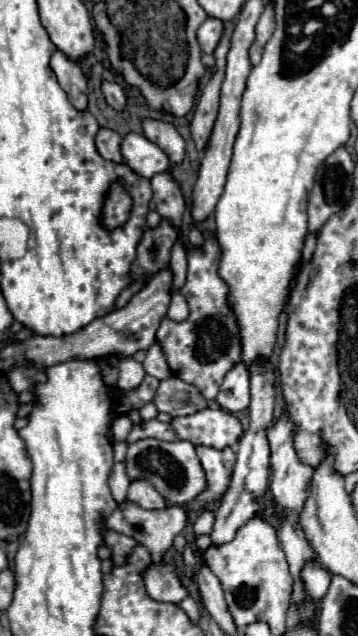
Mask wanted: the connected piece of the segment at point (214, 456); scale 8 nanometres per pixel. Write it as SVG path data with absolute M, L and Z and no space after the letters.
M197 446L197 456L201 458L203 470L207 474L207 490L187 506L189 510L203 508L203 504L223 496L235 466L235 452L231 448L217 450L211 446Z

